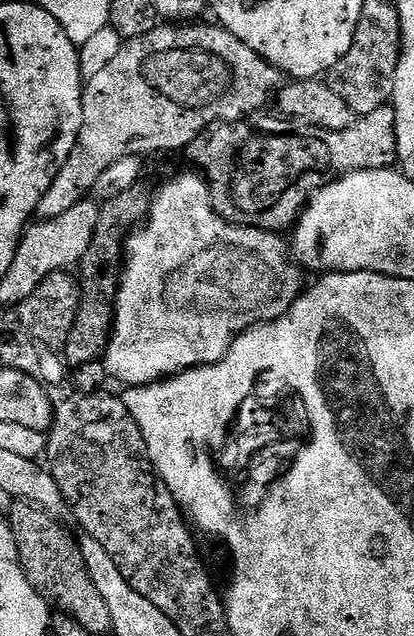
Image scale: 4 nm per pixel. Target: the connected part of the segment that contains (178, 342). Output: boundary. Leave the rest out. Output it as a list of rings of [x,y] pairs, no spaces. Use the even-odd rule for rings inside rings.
[[[195,174],[169,179],[150,199],[142,225],[126,235],[123,275],[113,295],[111,338],[101,359],[108,379],[116,378],[123,388],[151,386],[182,370],[221,361],[244,330],[279,318],[305,289],[304,271],[293,261],[288,243],[270,230],[226,222],[215,210],[208,179]]]

